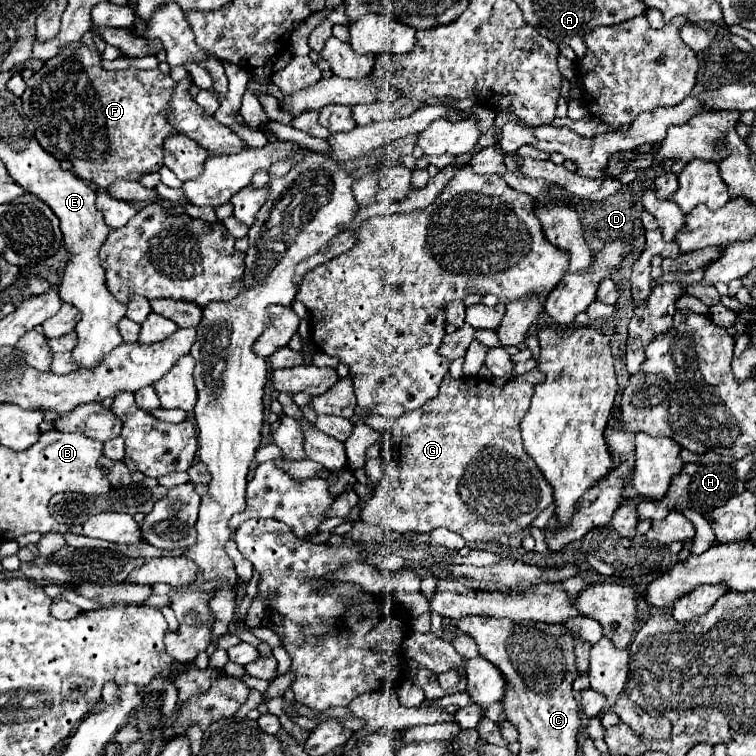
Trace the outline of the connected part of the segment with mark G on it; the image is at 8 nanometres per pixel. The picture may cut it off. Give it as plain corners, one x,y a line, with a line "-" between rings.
537,367
525,375
509,379
501,387
483,377
453,379
447,373
441,381
437,397
427,401
417,411
405,413
393,423
393,445
389,453
383,453
385,473
375,489
375,495
365,503
361,519
397,533
429,533
435,527
447,527
465,541
475,543
525,529
543,509
553,503
553,489
549,483
545,483
539,467
523,449
519,429
519,423
529,409
533,387
543,379
545,375

